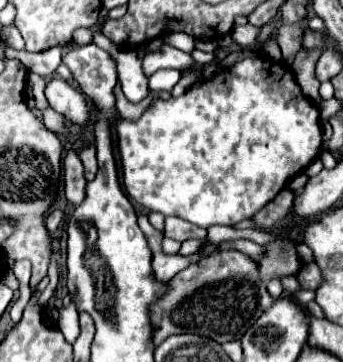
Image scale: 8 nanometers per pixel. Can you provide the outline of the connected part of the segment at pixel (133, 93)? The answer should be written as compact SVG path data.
M99 28L93 34L93 42L99 48L105 48L107 52L111 52L111 56L117 60L119 64L119 82L123 88L123 94L129 102L139 104L143 98L149 96L149 86L147 86L147 76L141 70L141 60L137 60L135 50L127 52L125 48L117 48L115 44L109 42L107 36L103 36L103 32L99 32Z

